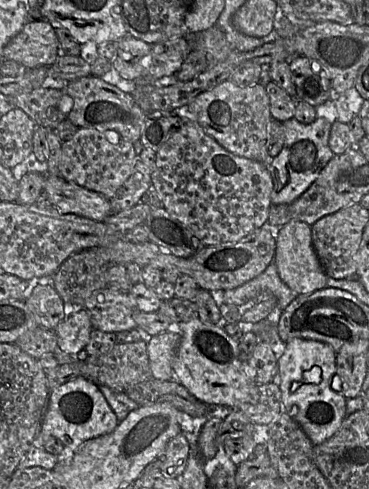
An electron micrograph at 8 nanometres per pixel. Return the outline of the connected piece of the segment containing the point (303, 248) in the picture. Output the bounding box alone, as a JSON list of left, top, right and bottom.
[274,220,328,294]

